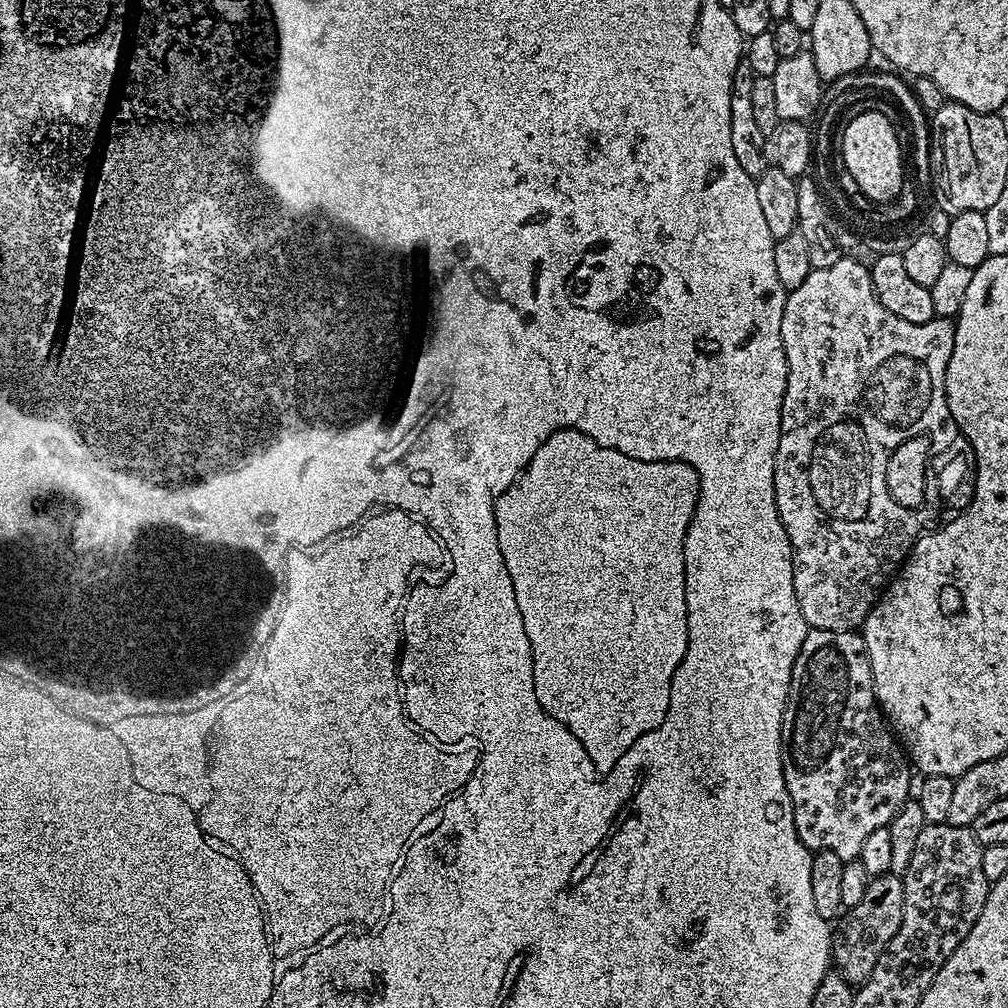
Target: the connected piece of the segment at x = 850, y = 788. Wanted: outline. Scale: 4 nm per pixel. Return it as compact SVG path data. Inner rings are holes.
M817 628L811 629L806 638L800 642L800 649L792 662L792 681L790 682L790 690L784 701L784 721L782 722L782 742L784 743L784 790L790 794L792 799L792 827L798 834L801 845L811 850L813 853L821 852L822 850L834 850L834 854L838 854L838 858L842 858L845 862L855 860L860 855L862 850L862 842L866 842L866 838L870 838L870 834L874 834L874 830L879 828L887 828L888 823L898 814L898 810L910 799L911 790L914 788L914 780L912 784L912 776L914 777L913 769L910 767L909 757L906 755L905 749L902 747L899 739L894 735L885 715L880 711L880 705L876 702L876 691L874 690L874 678L870 670L870 658L868 651L864 645L864 637L859 631L855 632L839 632L838 630L818 630Z

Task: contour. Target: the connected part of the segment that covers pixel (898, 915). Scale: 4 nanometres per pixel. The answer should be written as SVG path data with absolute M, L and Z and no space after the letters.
M885 874L871 877L866 886L866 894L858 906L847 909L839 921L840 932L832 937L831 963L835 971L846 978L849 984L859 986L870 978L874 970L874 962L882 958L890 938L898 934L898 926L902 926L902 906L904 905L904 881L901 877Z

